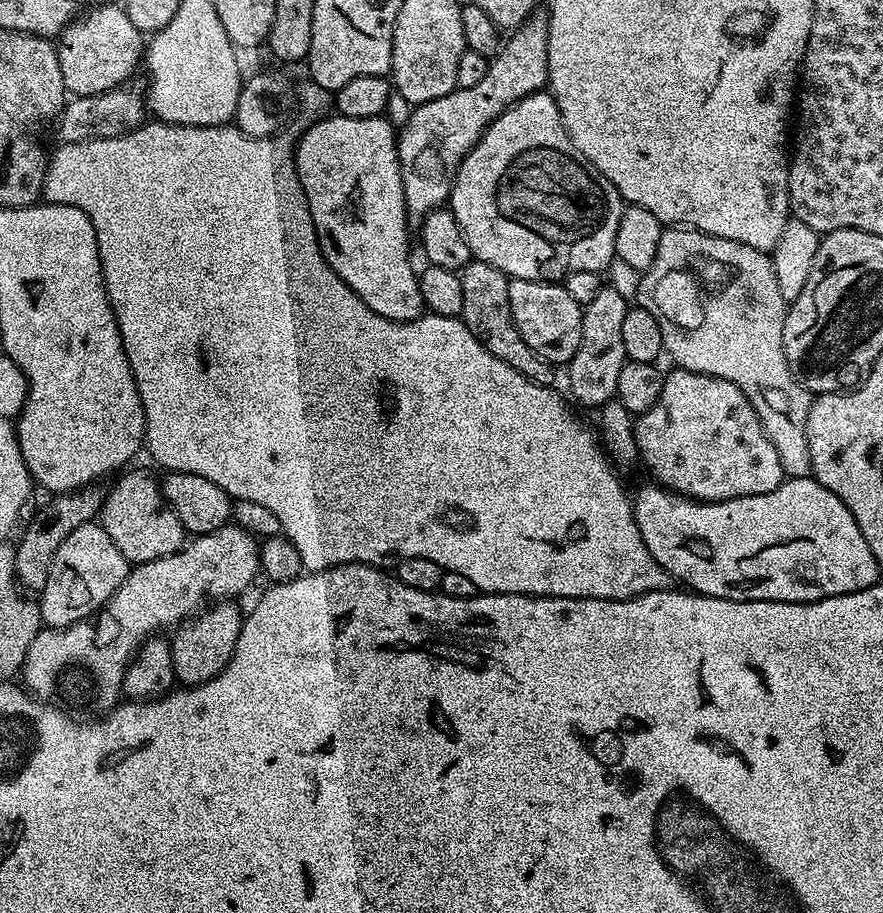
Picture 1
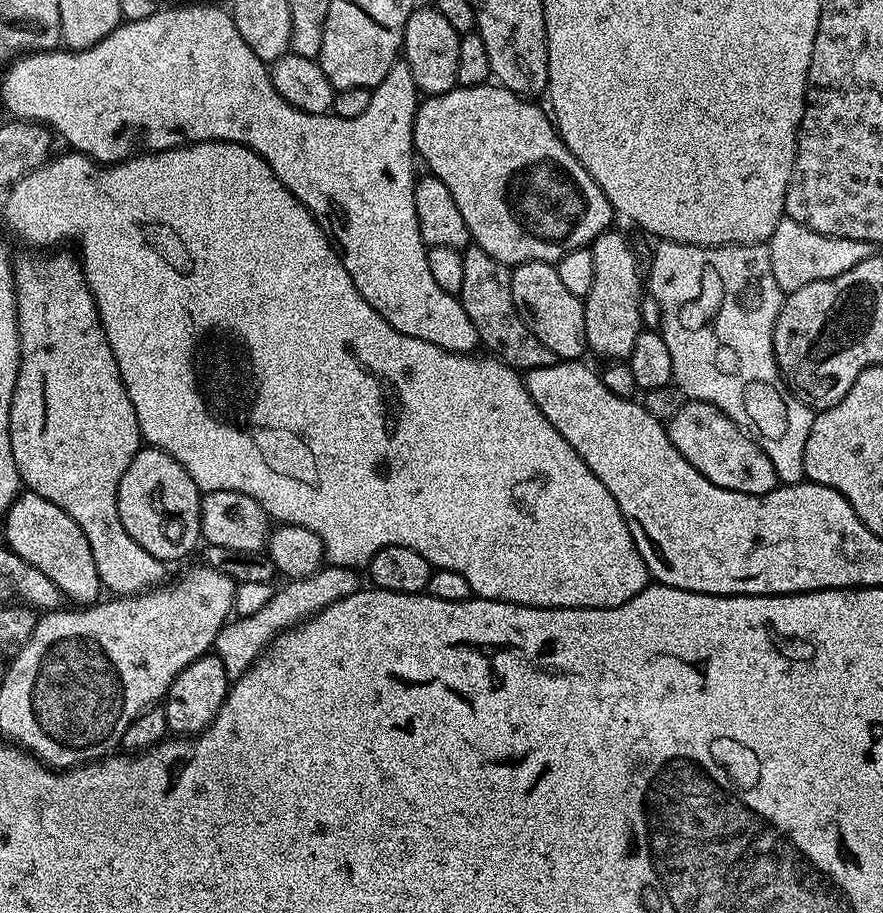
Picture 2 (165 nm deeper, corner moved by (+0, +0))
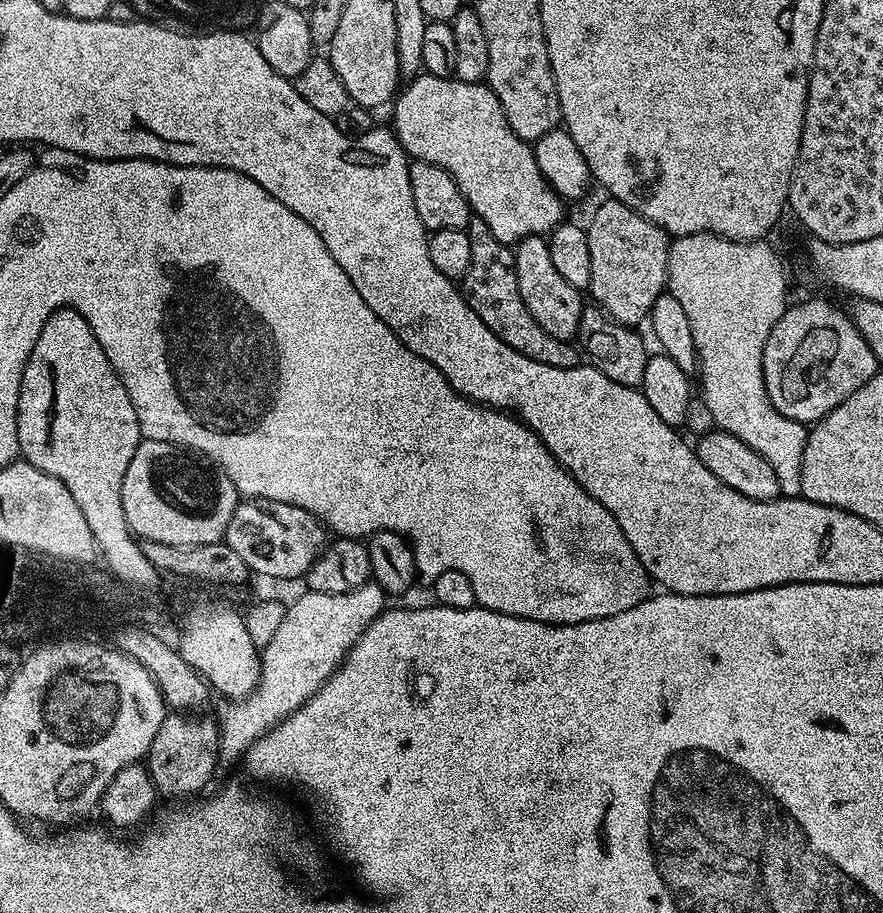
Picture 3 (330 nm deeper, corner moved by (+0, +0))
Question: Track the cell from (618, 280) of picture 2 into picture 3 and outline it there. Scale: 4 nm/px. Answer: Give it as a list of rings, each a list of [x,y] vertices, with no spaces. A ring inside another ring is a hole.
[[[611,198],[596,208],[592,221],[586,224],[590,242],[590,293],[597,305],[620,324],[640,326],[649,319],[660,293],[665,291],[668,278],[668,245],[670,237],[654,222],[650,222],[633,205]]]

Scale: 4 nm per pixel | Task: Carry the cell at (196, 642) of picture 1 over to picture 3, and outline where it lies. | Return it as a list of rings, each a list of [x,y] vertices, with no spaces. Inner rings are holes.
[[[200,714],[165,715],[162,726],[158,726],[158,734],[154,734],[154,742],[150,742],[146,757],[146,767],[157,793],[161,797],[169,796],[172,802],[199,797],[203,793],[200,791],[218,771],[219,763],[217,721],[212,718],[203,720]]]

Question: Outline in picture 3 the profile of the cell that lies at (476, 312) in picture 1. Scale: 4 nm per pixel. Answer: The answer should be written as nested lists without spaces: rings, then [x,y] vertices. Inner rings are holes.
[[[475,215],[466,231],[470,238],[470,270],[466,270],[464,275],[462,291],[470,310],[474,310],[474,314],[478,314],[478,318],[482,318],[482,322],[486,322],[493,334],[506,342],[506,346],[518,350],[518,354],[526,354],[526,358],[534,358],[534,362],[542,362],[542,366],[577,367],[582,360],[577,345],[546,334],[546,330],[534,322],[534,314],[526,310],[526,302],[522,302],[522,294],[518,290],[515,251],[498,242],[490,226]]]

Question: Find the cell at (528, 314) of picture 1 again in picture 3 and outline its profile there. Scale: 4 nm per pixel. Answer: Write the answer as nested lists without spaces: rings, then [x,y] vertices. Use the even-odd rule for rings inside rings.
[[[531,236],[521,240],[515,245],[516,253],[516,277],[518,278],[518,290],[522,294],[522,302],[526,302],[526,310],[534,314],[534,322],[546,330],[546,334],[559,340],[571,341],[580,331],[580,315],[584,313],[586,301],[583,300],[581,289],[570,286],[562,274],[558,274],[557,268],[554,267],[554,261],[550,259],[550,246],[544,236]]]

